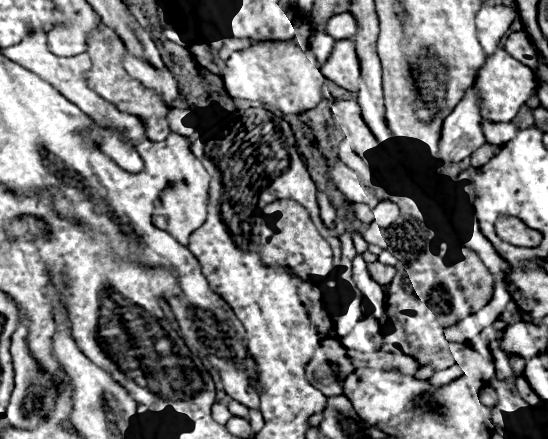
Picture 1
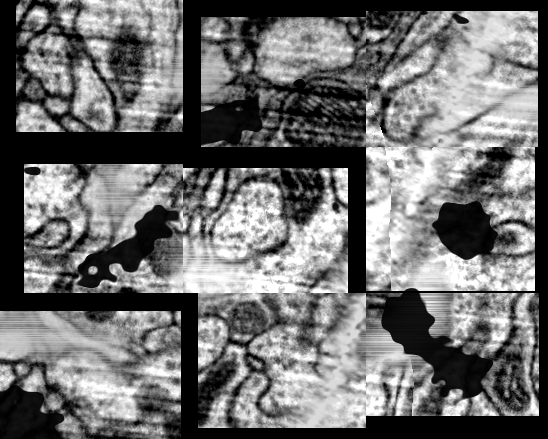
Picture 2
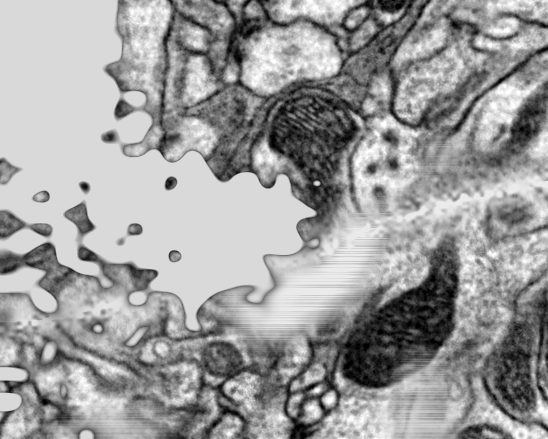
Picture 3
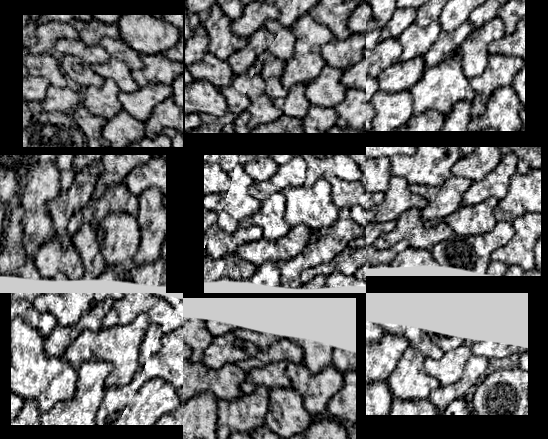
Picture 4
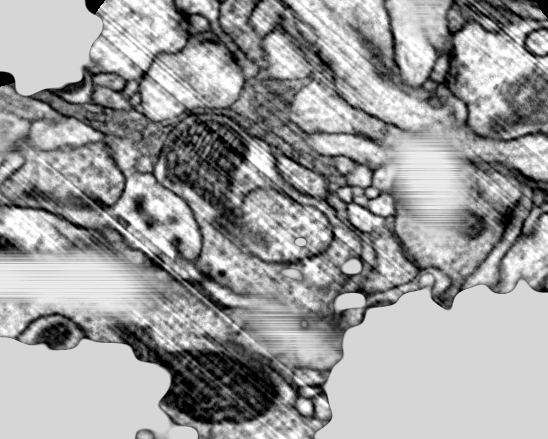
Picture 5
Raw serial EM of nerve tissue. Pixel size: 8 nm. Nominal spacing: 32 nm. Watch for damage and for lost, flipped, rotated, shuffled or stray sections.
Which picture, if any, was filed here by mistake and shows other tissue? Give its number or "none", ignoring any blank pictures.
4

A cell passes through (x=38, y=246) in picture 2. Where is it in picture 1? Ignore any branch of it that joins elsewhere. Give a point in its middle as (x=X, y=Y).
(x=514, y=231)

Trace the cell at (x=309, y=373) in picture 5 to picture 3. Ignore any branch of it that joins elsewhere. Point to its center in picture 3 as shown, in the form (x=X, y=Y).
(x=315, y=374)

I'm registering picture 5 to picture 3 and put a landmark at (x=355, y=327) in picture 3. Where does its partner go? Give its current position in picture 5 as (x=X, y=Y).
(x=246, y=355)

